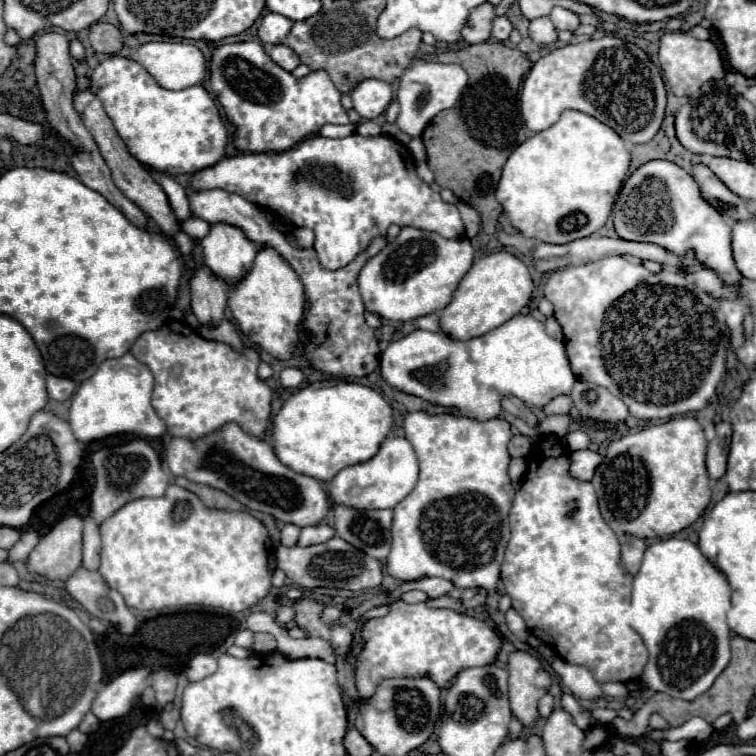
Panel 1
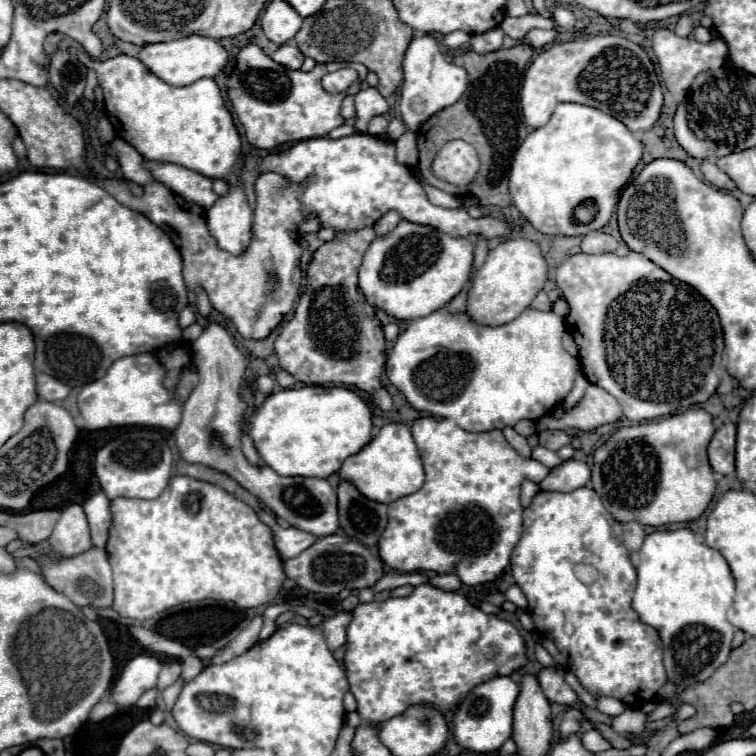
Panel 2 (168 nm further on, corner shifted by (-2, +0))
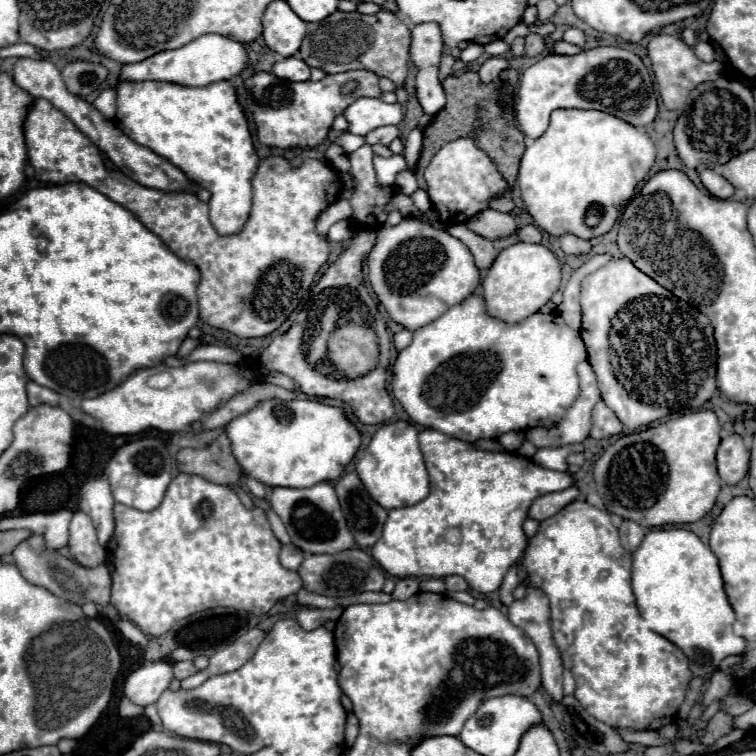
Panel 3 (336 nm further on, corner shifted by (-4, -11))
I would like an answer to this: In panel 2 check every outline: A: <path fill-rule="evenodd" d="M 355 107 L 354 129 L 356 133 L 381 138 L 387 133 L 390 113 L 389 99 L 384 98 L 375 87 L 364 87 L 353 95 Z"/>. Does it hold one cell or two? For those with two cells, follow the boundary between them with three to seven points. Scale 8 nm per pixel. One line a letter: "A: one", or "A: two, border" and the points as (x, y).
A: two, border (387, 115), (377, 114), (374, 116), (366, 126), (367, 133)

